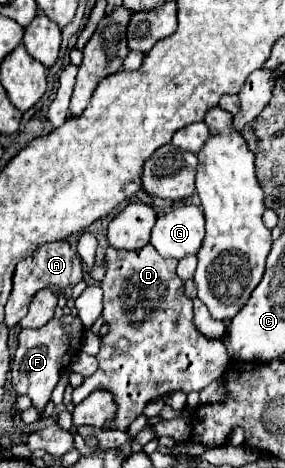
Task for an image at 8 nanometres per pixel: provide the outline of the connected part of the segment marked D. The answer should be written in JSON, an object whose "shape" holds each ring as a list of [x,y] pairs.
{"shape":[[[151,244],[137,252],[117,252],[115,248],[107,248],[105,252],[107,272],[101,282],[103,288],[103,320],[107,322],[109,330],[101,338],[101,350],[97,354],[99,370],[85,378],[85,382],[75,388],[72,394],[72,403],[79,404],[93,390],[107,390],[113,394],[113,400],[117,404],[115,418],[105,424],[109,430],[121,430],[125,432],[129,424],[141,416],[143,408],[157,400],[159,396],[165,396],[169,392],[181,390],[185,394],[189,392],[201,392],[205,386],[221,378],[229,366],[229,356],[225,352],[225,346],[221,340],[207,340],[193,324],[193,302],[185,296],[183,280],[177,276],[177,260],[163,258]]]}

